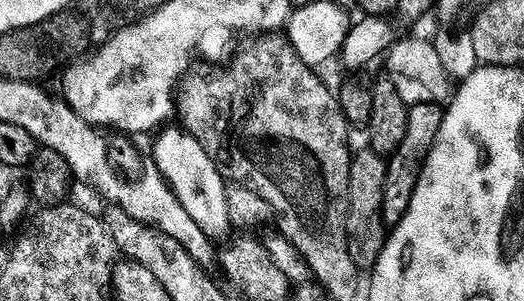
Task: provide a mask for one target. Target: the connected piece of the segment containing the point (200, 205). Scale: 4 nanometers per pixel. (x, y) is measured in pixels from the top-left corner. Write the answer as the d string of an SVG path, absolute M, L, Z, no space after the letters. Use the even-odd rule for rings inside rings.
M183 128L163 130L154 145L153 166L163 175L182 207L202 231L211 238L225 238L231 230L227 209L228 185L220 167L192 133ZM226 234L226 235L225 235Z

